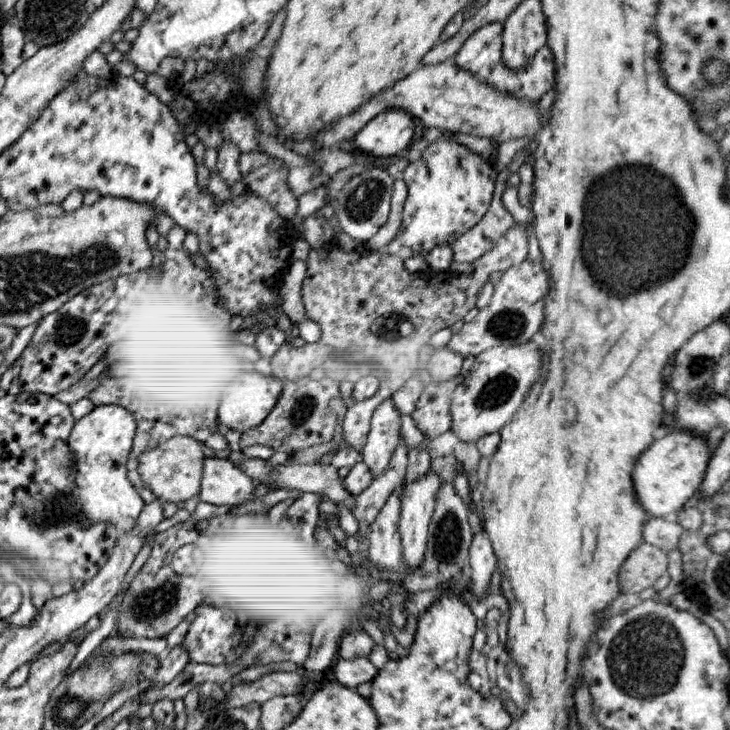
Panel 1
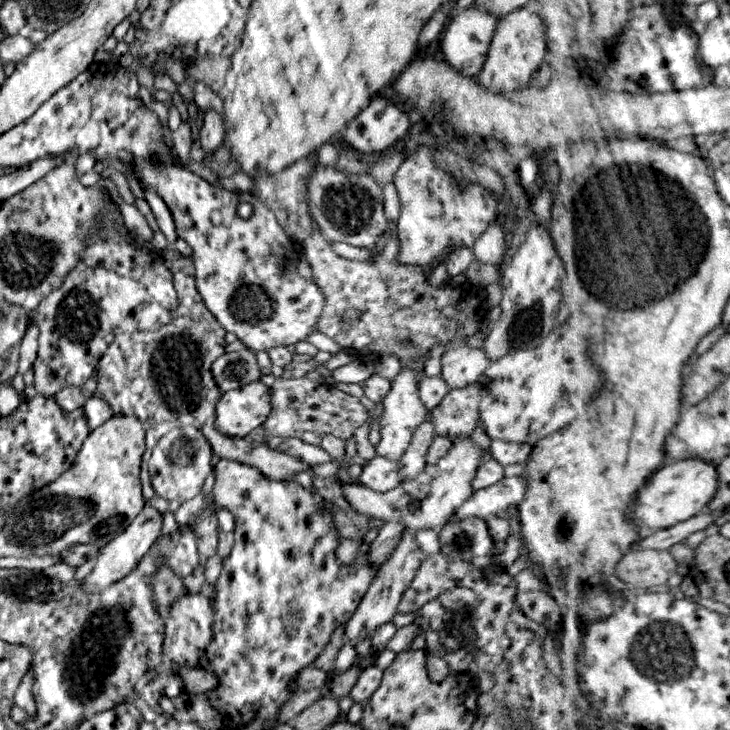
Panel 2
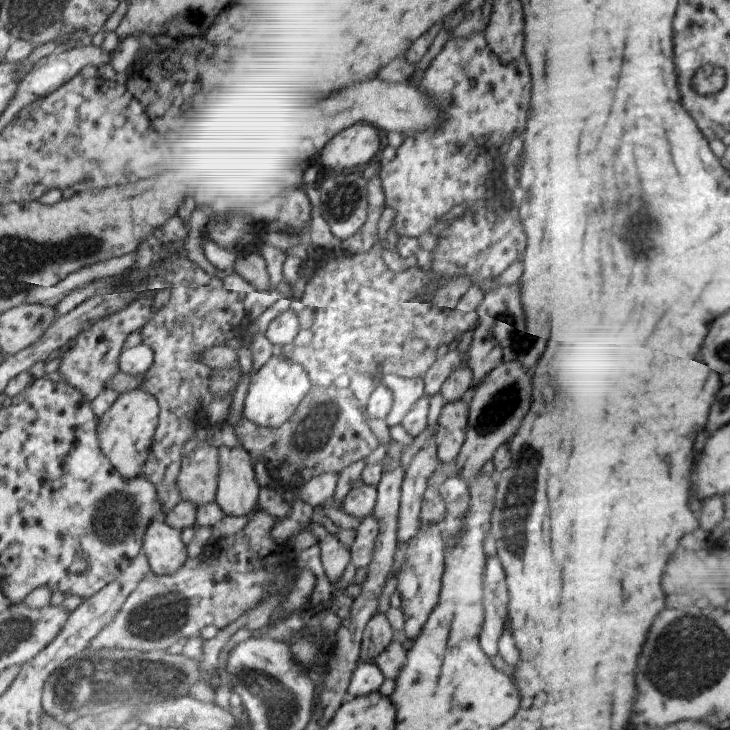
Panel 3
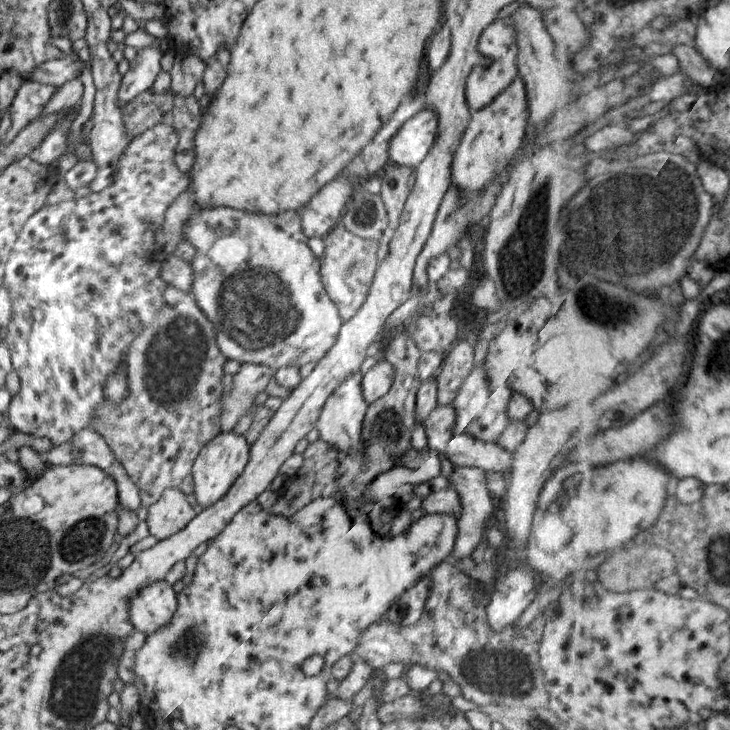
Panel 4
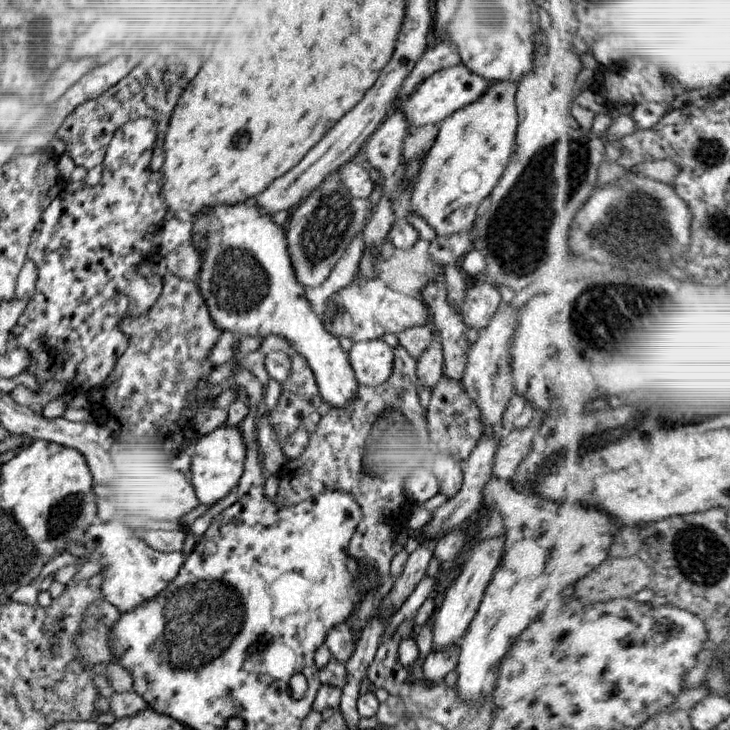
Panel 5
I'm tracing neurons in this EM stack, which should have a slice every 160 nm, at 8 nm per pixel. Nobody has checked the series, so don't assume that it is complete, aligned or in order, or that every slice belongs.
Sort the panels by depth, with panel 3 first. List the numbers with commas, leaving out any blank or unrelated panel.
3, 1, 2, 4, 5

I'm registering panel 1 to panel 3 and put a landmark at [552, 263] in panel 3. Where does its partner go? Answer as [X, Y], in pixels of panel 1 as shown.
[561, 273]

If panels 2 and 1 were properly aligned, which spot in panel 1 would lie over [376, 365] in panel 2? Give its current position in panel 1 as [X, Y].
[366, 356]

